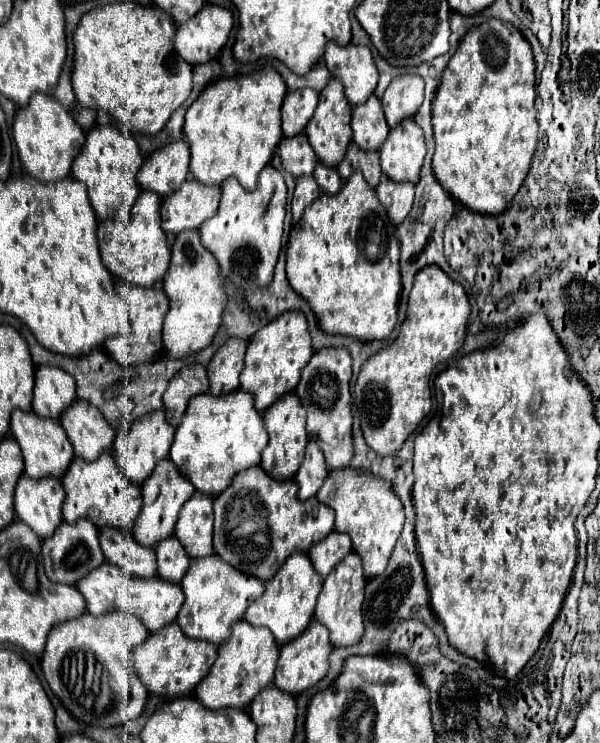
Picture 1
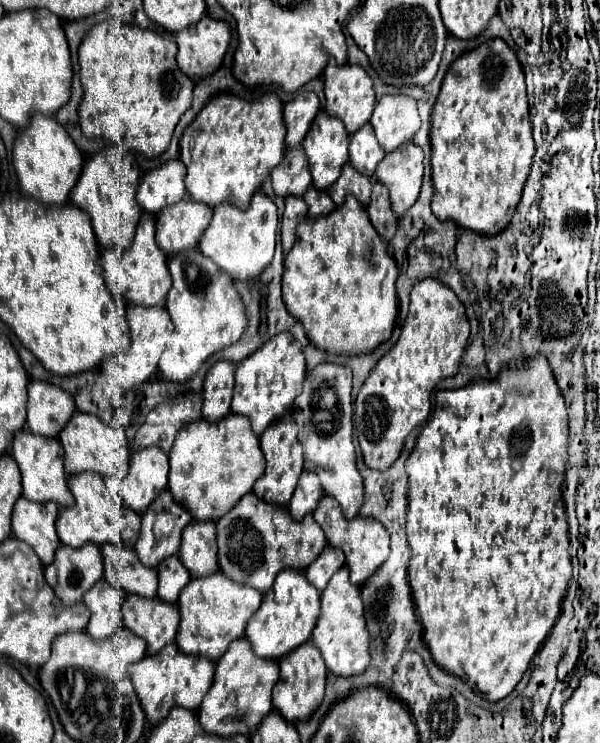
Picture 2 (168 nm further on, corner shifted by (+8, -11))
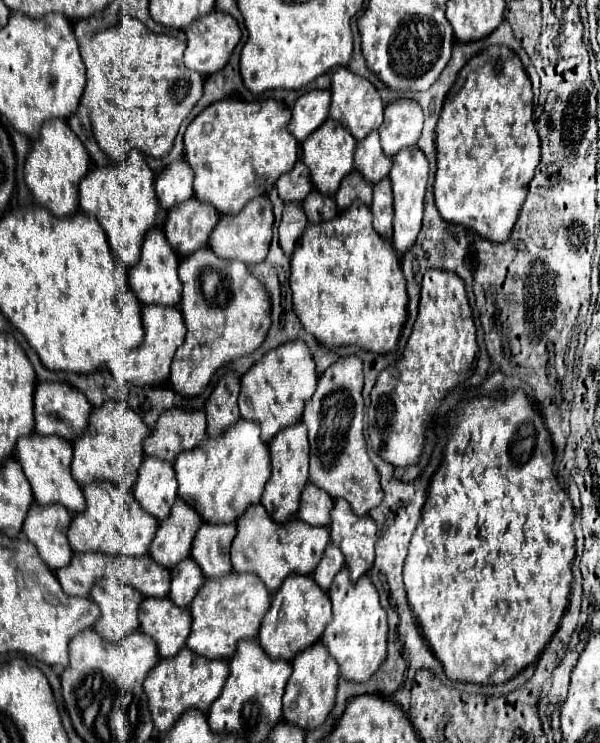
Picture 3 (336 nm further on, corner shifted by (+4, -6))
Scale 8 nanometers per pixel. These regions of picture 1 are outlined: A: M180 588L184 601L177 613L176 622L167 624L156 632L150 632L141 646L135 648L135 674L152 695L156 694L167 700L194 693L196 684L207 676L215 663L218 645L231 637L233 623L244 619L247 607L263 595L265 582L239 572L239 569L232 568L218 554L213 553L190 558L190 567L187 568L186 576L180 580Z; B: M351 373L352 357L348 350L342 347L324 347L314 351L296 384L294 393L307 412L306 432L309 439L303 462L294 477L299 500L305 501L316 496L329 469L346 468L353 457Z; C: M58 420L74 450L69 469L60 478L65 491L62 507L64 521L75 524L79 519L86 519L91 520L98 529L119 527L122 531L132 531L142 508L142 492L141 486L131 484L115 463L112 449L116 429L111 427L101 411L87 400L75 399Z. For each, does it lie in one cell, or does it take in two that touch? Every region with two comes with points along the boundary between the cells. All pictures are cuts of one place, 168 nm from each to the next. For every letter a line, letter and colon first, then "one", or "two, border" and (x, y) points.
A: two, border (176, 622), (187, 636), (194, 639), (204, 639), (217, 645)
B: two, border (309, 440), (313, 441), (322, 452), (328, 469)
C: two, border (111, 451), (102, 451), (94, 459), (90, 460), (77, 456), (74, 457)

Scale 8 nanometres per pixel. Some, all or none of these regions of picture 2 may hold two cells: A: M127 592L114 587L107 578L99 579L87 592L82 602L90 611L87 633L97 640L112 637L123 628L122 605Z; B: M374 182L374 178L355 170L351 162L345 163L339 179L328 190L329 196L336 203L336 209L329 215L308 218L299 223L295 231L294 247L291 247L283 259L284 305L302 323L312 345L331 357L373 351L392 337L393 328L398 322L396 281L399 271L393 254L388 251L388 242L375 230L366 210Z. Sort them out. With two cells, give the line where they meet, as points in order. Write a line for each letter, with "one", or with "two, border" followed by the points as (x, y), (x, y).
A: one
B: two, border (336, 206), (351, 194), (365, 208)

